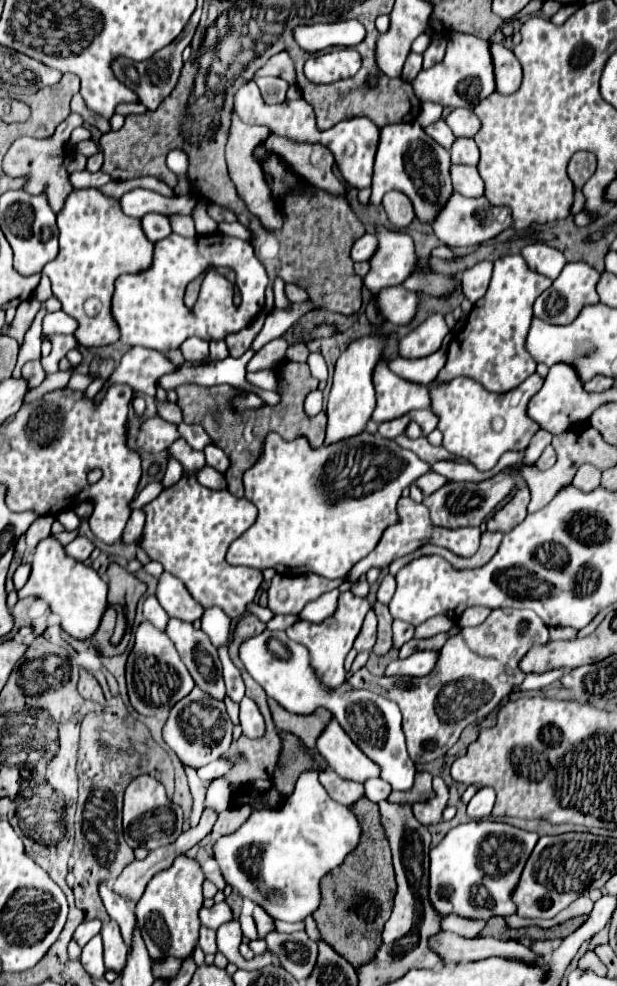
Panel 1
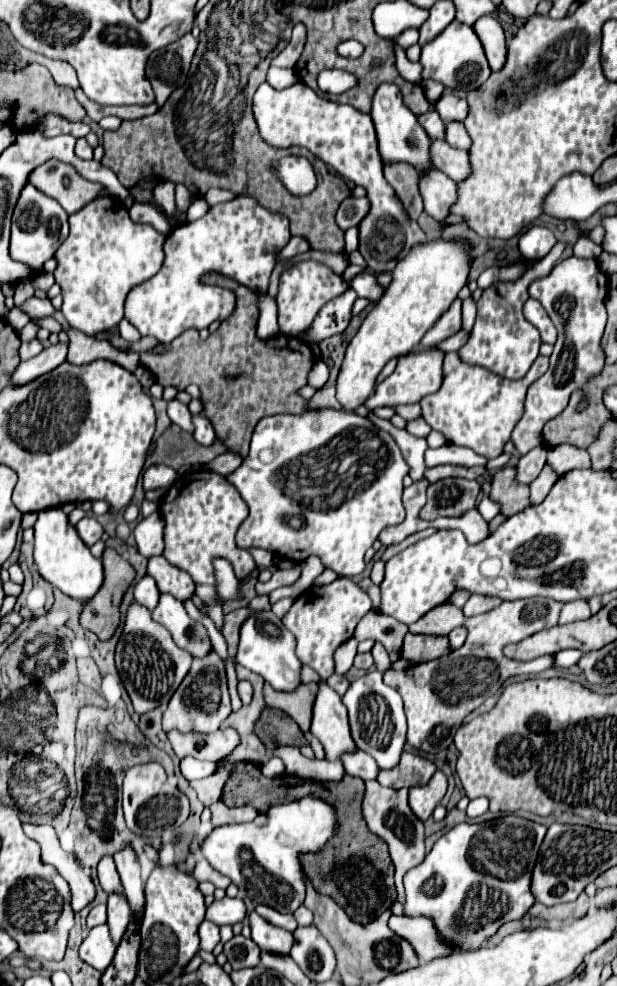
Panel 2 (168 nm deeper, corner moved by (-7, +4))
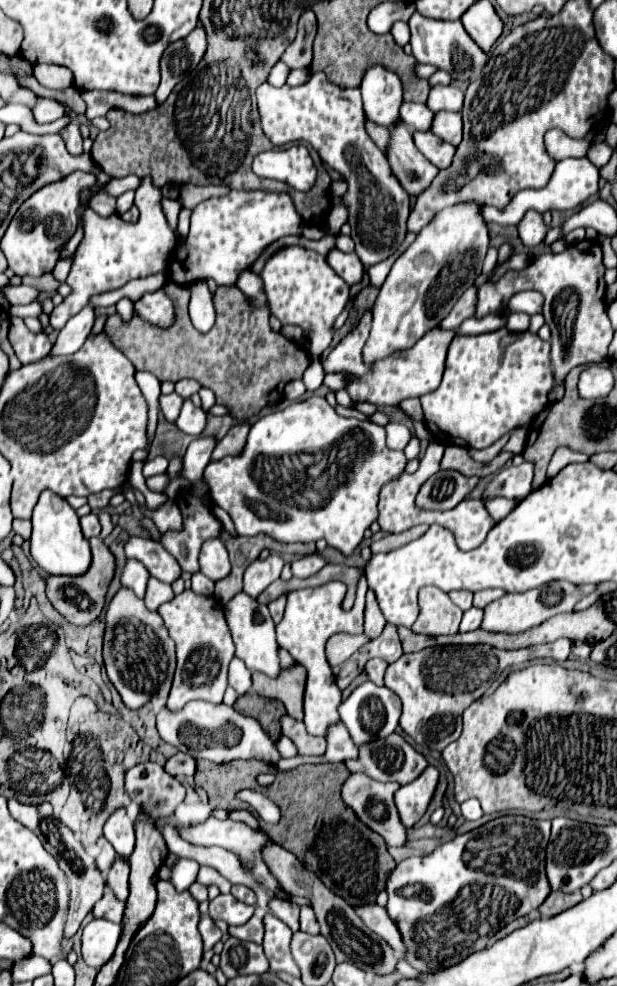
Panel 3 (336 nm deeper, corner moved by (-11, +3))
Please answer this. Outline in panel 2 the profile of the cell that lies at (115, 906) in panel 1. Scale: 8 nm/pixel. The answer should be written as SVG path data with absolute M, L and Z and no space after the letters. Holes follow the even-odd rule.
M104 857L98 865L98 881L100 881L100 887L112 895L112 891L124 891L120 887L120 875L116 871L116 865L114 865L114 859L112 857Z

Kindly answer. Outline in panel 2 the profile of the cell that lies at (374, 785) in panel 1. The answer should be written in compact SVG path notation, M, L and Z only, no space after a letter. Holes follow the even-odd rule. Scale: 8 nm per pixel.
M360 749L356 753L344 755L342 763L344 763L344 769L346 769L348 775L356 775L356 777L360 777L364 781L376 779L376 775L380 771L378 763L370 755L366 755L364 751L360 751Z

